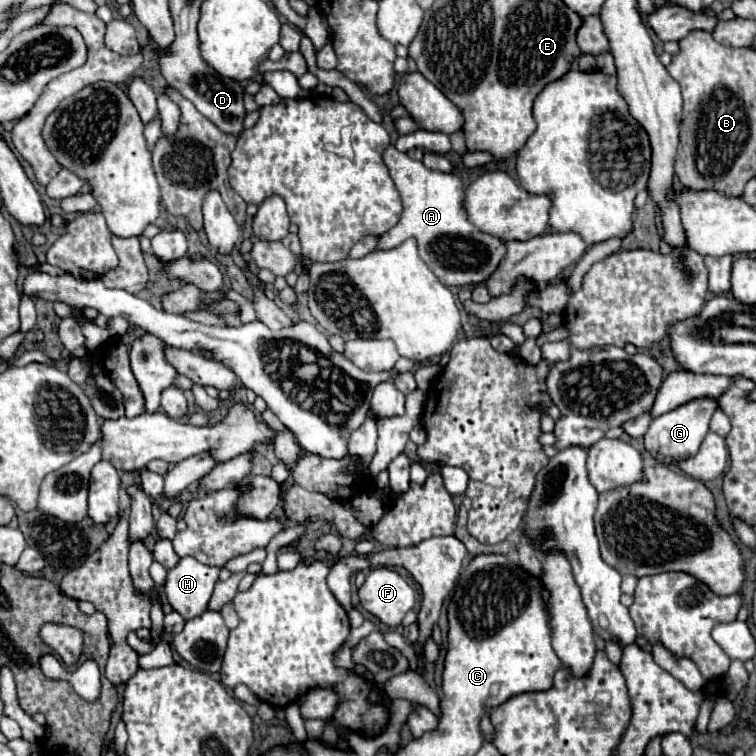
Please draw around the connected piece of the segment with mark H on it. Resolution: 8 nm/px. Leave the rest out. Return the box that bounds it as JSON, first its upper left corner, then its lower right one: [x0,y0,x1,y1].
[163,557,219,619]

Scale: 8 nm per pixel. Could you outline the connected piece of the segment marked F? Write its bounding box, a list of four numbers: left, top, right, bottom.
[359,567,415,627]

